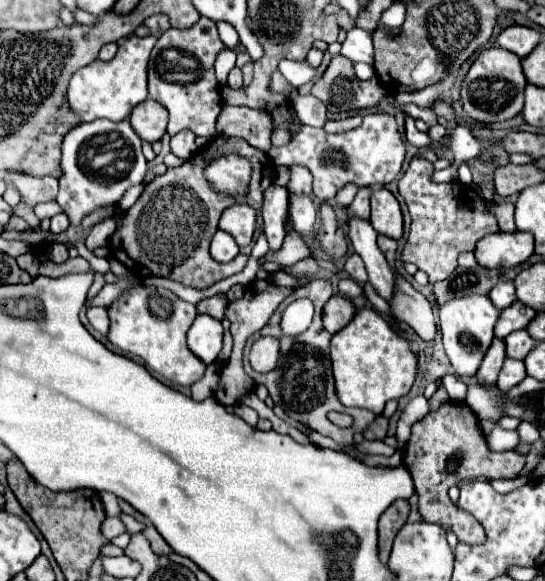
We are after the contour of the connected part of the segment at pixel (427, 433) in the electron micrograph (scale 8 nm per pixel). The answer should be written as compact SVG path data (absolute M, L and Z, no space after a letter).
M446 402L436 412L430 412L420 422L412 424L412 436L406 446L404 464L412 474L414 488L418 494L418 508L426 522L440 524L444 530L454 530L460 542L484 542L484 530L476 518L460 512L448 498L448 488L470 480L472 476L485 479L512 479L526 464L526 456L510 450L510 452L492 452L486 444L484 432L480 428L478 416L470 410L466 402Z

